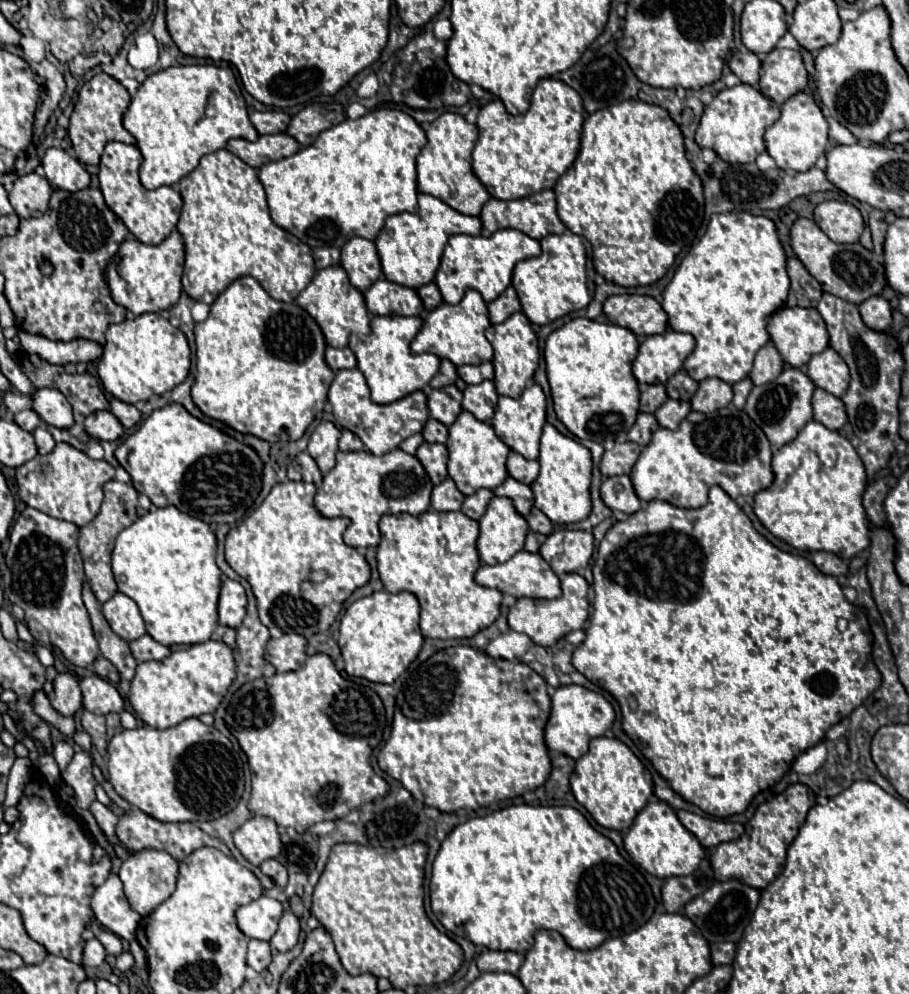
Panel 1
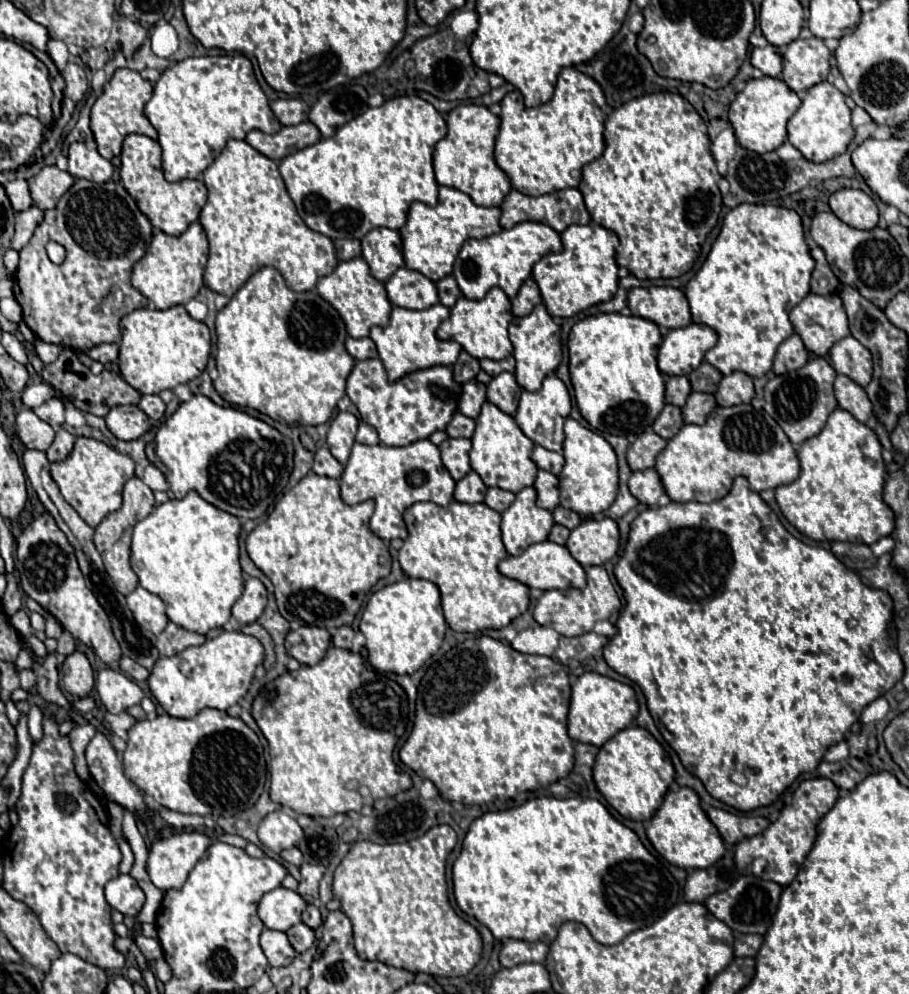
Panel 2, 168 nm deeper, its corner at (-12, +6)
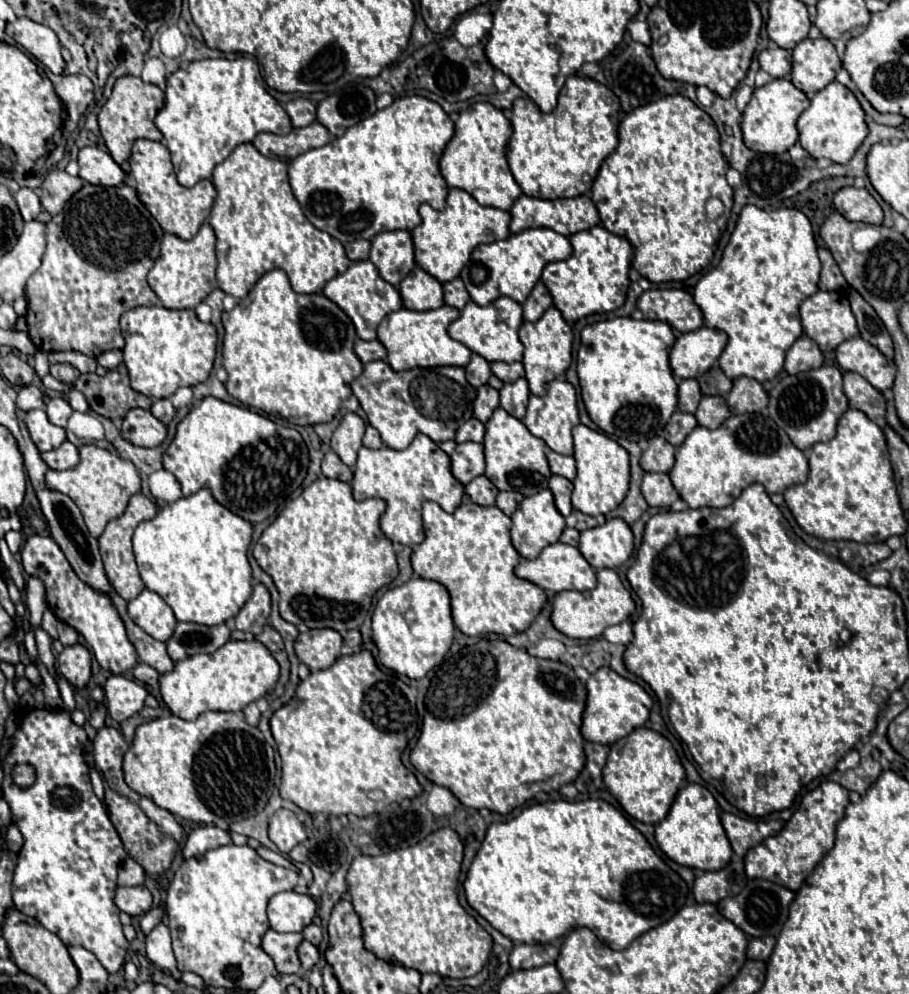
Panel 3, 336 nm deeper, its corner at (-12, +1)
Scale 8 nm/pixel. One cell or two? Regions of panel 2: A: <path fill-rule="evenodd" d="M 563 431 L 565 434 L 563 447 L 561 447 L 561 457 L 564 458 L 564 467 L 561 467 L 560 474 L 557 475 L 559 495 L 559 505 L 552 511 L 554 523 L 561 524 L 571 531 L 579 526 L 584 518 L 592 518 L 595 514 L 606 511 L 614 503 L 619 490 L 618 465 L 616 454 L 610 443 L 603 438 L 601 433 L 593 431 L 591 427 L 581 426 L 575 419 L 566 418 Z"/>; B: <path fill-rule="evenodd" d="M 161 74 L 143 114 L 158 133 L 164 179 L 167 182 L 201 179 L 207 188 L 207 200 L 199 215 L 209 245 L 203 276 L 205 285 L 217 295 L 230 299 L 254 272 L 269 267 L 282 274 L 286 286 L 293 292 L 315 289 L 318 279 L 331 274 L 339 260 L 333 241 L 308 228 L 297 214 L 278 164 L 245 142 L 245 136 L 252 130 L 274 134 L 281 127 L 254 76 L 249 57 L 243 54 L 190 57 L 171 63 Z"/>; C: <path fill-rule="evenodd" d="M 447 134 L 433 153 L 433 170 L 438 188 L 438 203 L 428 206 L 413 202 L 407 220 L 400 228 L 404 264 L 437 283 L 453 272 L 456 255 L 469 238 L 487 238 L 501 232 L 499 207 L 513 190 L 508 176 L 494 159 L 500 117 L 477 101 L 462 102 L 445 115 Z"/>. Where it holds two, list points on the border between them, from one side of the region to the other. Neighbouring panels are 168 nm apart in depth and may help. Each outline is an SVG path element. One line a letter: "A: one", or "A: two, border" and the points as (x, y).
A: two, border (559, 505), (576, 511), (583, 518)
B: two, border (244, 140), (230, 139), (201, 172), (201, 178)
C: two, border (439, 185), (455, 187), (463, 191), (479, 205), (498, 207)

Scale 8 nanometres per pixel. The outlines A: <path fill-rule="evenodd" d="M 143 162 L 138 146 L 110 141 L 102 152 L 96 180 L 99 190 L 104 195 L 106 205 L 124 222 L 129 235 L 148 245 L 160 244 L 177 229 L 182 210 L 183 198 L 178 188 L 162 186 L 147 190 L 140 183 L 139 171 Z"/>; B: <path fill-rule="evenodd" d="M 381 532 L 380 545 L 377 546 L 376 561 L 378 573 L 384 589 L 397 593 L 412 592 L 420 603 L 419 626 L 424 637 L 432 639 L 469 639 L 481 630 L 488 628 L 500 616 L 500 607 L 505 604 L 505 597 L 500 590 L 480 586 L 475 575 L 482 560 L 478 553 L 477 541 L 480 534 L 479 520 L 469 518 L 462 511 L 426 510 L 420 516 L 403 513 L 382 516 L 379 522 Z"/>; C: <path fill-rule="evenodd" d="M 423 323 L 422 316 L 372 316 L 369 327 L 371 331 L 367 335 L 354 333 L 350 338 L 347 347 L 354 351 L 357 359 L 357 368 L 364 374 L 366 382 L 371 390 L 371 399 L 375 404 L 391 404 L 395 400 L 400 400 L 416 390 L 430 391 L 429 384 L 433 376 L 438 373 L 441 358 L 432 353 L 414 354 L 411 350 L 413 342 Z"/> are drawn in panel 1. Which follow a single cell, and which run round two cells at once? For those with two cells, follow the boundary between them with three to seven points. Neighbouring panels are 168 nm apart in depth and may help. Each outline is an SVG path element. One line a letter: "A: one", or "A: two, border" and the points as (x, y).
A: one
B: one
C: one

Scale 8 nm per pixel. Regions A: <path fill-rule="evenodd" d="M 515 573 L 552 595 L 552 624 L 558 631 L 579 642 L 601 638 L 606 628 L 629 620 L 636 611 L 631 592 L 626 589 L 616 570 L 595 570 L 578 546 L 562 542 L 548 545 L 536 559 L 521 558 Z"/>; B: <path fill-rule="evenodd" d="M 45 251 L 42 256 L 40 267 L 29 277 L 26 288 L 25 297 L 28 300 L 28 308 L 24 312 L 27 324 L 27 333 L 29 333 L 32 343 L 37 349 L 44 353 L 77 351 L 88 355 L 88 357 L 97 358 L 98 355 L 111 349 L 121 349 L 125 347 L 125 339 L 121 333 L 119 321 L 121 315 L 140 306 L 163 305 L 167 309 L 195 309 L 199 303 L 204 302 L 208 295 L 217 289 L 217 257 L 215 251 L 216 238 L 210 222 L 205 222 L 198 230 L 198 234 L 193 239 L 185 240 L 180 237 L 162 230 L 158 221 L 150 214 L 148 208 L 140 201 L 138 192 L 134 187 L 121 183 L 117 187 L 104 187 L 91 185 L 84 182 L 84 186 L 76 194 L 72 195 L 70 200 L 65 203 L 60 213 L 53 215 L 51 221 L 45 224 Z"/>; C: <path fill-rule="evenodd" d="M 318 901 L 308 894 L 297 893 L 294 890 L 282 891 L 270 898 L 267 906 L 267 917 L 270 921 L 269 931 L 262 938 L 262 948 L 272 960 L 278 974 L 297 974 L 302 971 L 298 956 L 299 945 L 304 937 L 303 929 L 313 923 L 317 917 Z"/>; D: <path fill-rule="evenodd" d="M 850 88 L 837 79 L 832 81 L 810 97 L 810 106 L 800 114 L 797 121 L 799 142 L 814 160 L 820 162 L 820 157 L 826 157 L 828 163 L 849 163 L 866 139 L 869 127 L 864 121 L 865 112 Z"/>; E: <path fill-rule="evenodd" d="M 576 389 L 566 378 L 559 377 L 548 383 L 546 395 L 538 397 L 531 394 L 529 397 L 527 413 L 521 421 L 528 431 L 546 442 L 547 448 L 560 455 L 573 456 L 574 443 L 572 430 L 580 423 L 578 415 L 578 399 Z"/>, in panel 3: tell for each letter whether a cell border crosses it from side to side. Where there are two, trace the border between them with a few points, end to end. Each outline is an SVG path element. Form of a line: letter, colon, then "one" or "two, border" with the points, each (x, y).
A: two, border (597, 570), (595, 573), (596, 583), (593, 588), (561, 590), (552, 595)
B: two, border (165, 232), (161, 239), (159, 255), (146, 276), (149, 286), (161, 304)
C: two, border (271, 929), (284, 932), (301, 932)
D: one
E: one

